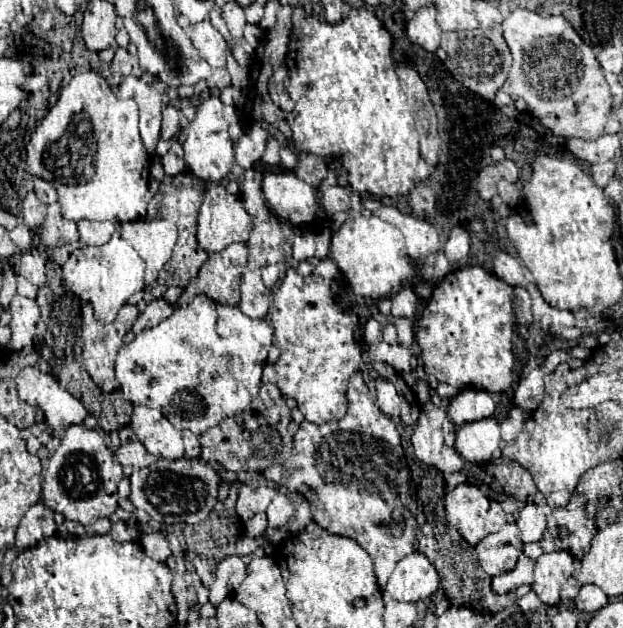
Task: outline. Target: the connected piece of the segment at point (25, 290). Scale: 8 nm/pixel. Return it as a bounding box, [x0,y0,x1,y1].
[16,277,38,299]

